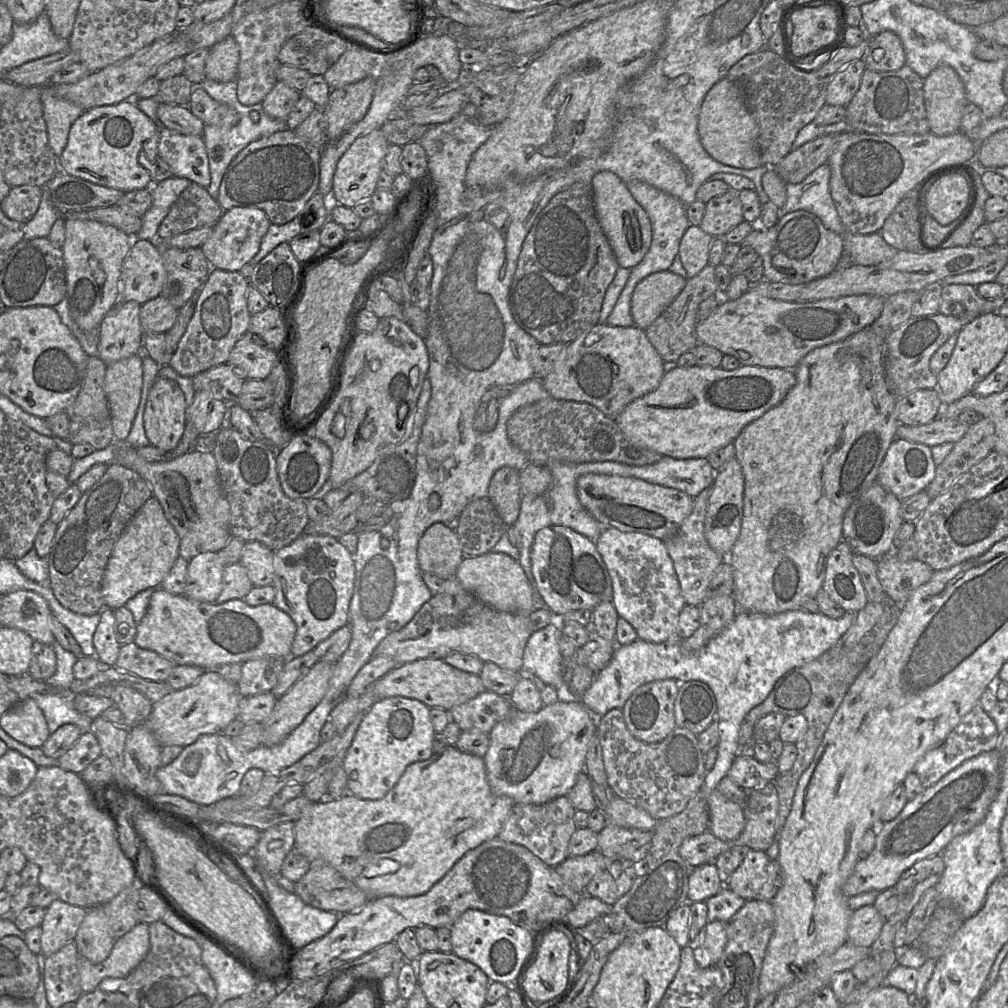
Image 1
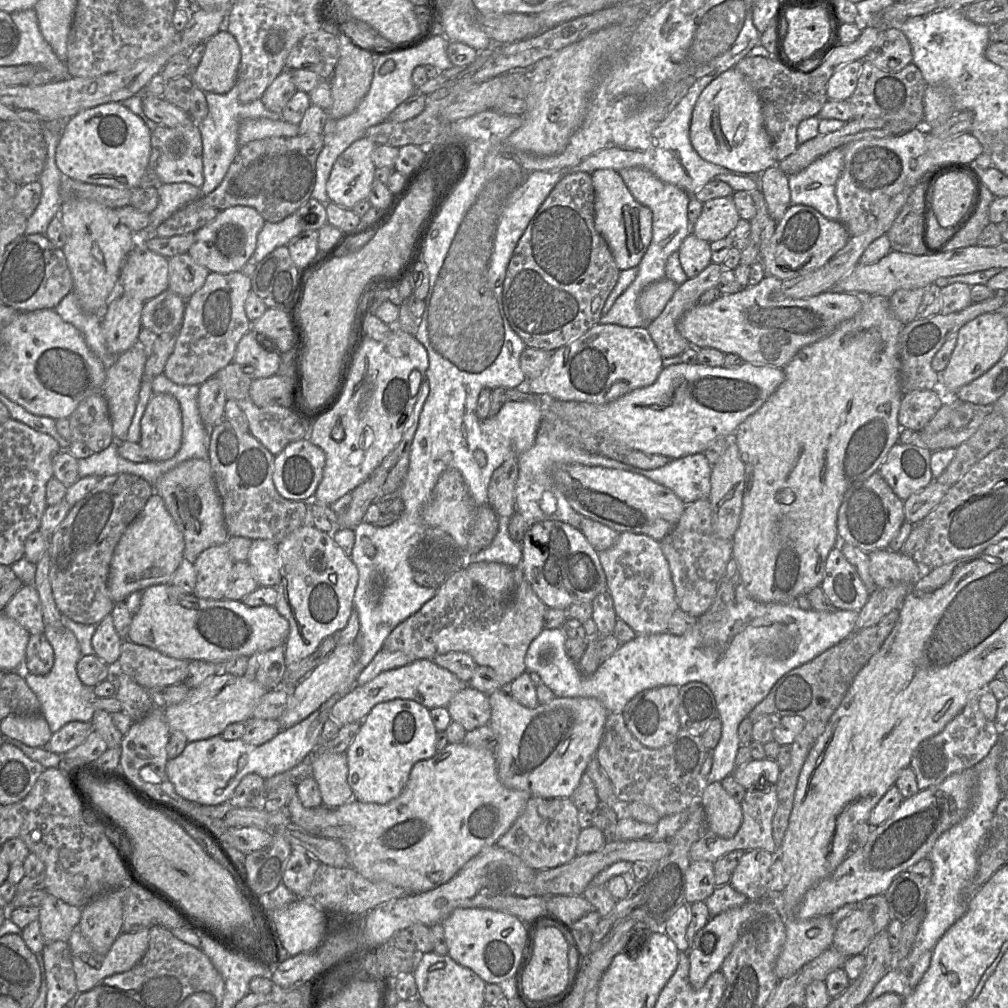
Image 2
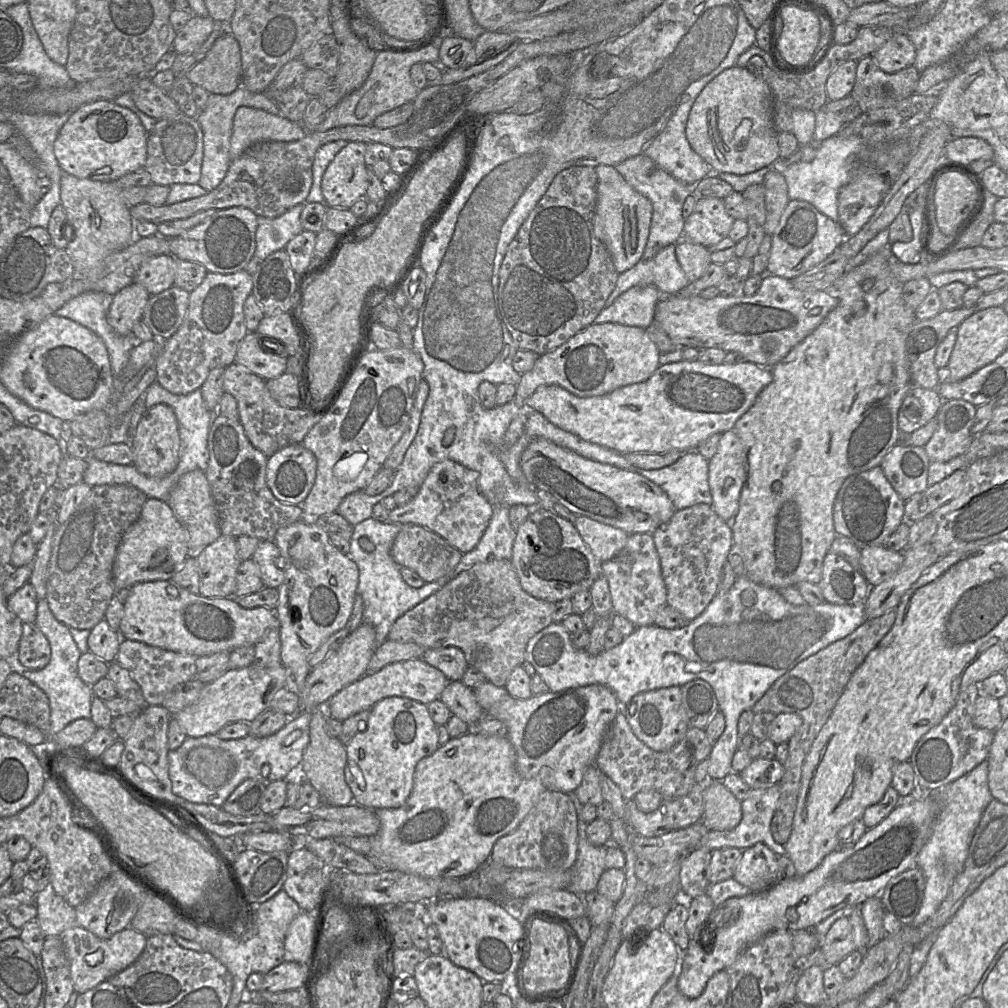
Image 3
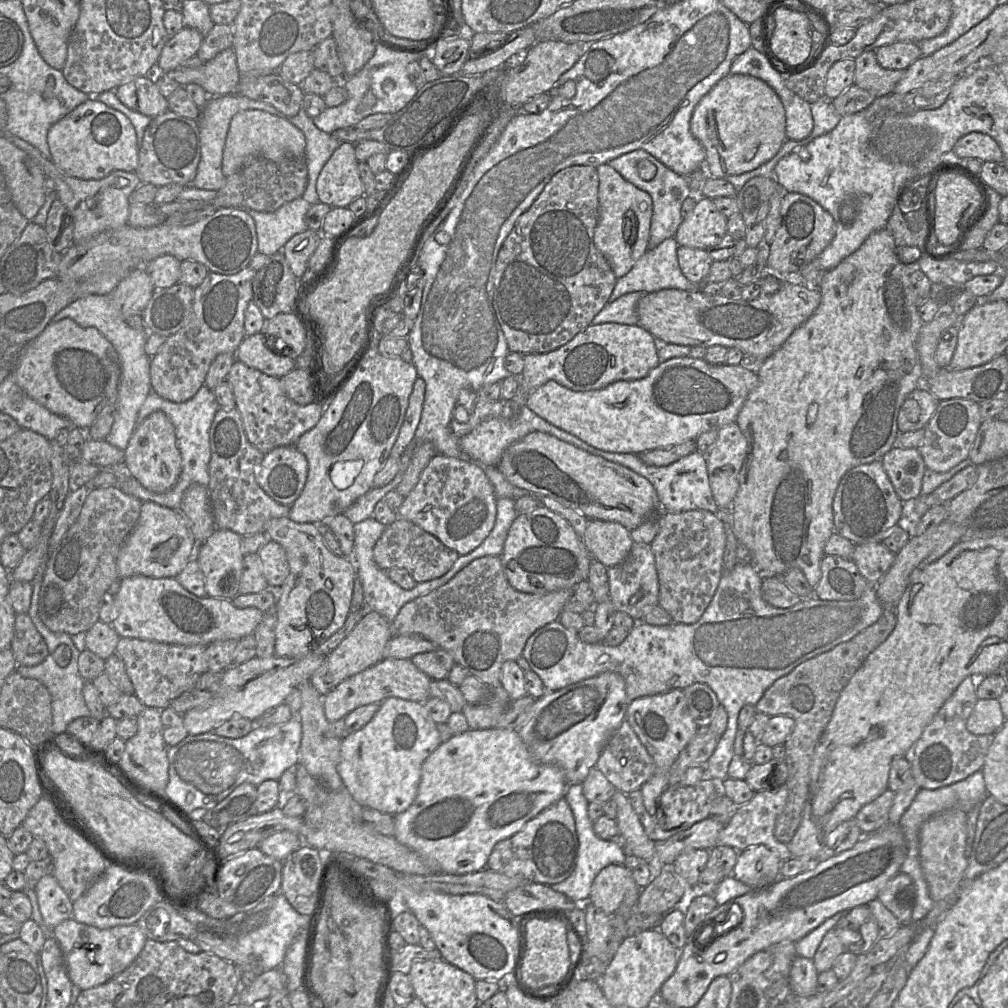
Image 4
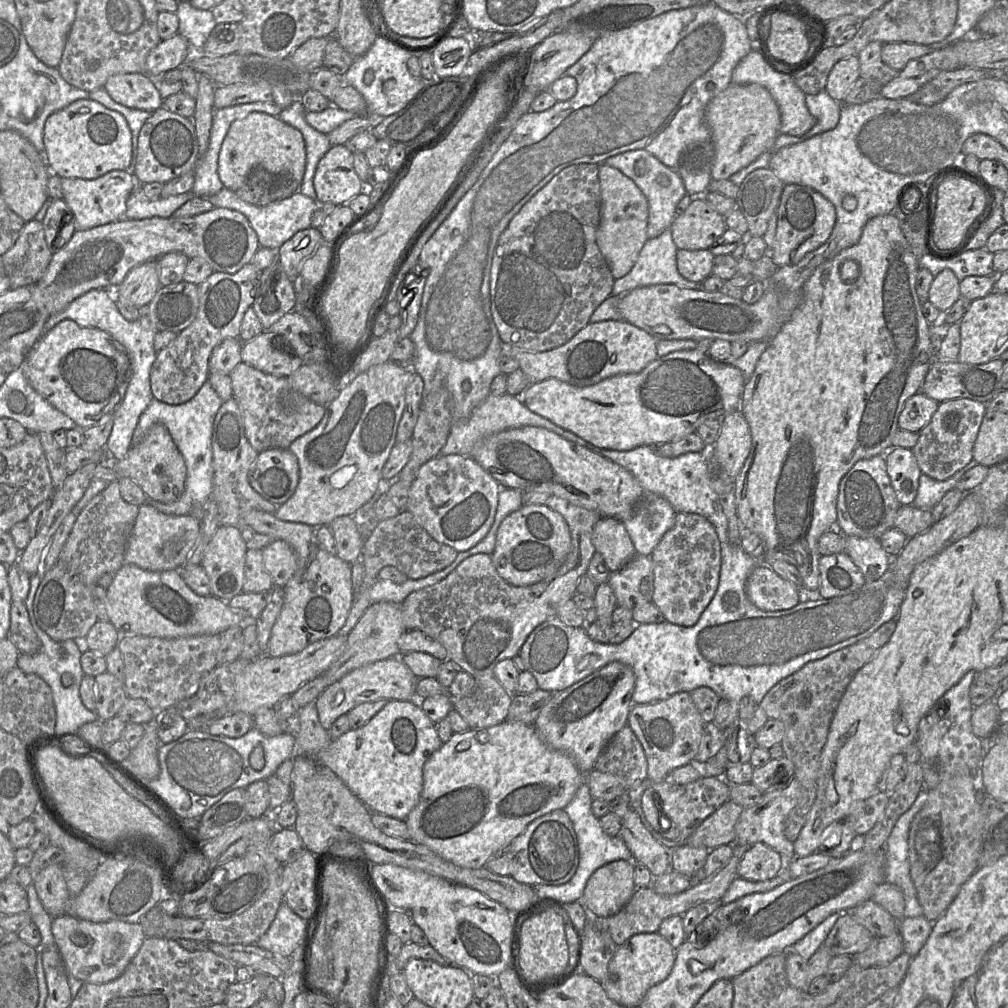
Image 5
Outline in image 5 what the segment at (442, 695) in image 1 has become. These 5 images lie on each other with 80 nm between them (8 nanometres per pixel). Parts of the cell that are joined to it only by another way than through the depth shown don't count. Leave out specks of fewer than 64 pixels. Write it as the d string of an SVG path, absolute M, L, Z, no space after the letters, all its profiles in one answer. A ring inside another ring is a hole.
M400 657L387 658L356 668L329 685L315 700L320 724L329 731L339 716L347 714L364 702L374 702L379 699L416 702L418 679Z

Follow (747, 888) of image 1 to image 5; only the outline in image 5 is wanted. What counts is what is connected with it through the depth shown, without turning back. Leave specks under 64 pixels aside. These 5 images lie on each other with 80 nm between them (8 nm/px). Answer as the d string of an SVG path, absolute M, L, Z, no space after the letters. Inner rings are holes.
M764 843L748 847L738 866L738 877L749 881L767 881L781 874L786 867L782 856Z

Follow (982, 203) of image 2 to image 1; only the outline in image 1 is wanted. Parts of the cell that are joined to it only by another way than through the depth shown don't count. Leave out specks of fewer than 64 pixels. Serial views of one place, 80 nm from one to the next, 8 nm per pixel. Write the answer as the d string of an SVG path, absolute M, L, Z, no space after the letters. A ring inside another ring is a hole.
M977 185L976 191L977 198L971 214L967 219L959 223L952 237L943 244L944 249L970 245L973 233L985 223L984 205L990 195L983 185Z

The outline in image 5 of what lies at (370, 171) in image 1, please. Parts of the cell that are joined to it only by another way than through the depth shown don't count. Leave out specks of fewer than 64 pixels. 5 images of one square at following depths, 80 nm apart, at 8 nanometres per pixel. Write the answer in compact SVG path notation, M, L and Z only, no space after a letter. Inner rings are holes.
M343 144L331 146L321 158L313 183L317 201L336 206L347 204L364 190L354 170L353 153Z

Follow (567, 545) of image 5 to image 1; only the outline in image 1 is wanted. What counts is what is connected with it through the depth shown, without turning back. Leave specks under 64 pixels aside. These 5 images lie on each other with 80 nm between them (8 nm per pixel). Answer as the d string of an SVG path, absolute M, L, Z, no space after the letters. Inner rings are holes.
M551 525L537 531L530 559L538 592L555 616L571 610L593 610L599 603L613 600L612 580L596 542L567 526Z

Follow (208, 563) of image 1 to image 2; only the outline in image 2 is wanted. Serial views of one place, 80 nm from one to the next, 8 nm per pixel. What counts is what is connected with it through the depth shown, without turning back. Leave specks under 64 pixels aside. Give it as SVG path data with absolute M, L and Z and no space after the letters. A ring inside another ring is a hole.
M226 542L204 550L193 564L196 573L193 595L208 600L224 599L234 565Z

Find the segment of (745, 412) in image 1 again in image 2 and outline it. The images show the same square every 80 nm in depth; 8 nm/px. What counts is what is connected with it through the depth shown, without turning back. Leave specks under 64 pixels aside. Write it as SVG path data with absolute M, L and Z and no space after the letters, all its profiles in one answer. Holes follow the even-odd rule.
M744 362L738 368L679 363L663 368L652 385L635 389L606 404L558 400L551 396L532 396L532 398L526 399L542 404L543 412L551 412L569 424L585 420L595 430L607 433L616 441L630 448L648 454L659 454L670 459L678 459L695 453L703 453L717 437L732 436L732 439L738 426L763 405L784 379L785 374L782 368L753 365L748 362Z

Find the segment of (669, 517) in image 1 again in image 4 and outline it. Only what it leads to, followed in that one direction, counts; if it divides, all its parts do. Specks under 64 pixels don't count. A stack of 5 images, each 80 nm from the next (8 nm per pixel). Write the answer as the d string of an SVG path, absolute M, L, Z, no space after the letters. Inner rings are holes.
M531 432L511 444L496 467L511 484L531 494L551 497L588 519L618 522L629 531L660 512L657 492L648 479L545 432Z

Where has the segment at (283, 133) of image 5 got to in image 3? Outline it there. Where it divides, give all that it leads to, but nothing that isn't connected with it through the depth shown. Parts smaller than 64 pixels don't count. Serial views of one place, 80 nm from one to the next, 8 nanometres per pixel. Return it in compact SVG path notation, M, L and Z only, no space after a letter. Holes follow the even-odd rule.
M239 107L233 117L230 162L257 143L291 142L302 139L306 134L302 123L292 122L284 116L276 116L261 109Z

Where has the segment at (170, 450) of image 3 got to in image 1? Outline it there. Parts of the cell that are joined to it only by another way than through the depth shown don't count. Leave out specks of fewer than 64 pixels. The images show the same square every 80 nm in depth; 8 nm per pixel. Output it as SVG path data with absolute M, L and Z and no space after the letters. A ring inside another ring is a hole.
M158 377L148 393L143 416L150 445L165 451L178 445L185 429L186 408L179 385L173 380Z

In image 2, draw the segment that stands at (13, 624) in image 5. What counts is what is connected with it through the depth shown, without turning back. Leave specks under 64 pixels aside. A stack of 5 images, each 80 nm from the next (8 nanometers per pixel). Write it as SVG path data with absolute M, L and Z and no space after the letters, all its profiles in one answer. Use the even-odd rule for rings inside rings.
M44 633L30 634L23 672L46 675L54 664L54 651Z

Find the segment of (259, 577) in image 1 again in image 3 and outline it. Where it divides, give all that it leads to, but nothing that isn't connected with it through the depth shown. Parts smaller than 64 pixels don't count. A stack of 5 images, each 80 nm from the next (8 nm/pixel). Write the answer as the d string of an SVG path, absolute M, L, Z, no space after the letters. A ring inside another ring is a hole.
M272 540L260 541L253 556L259 575L267 588L278 588L284 581L280 550Z

